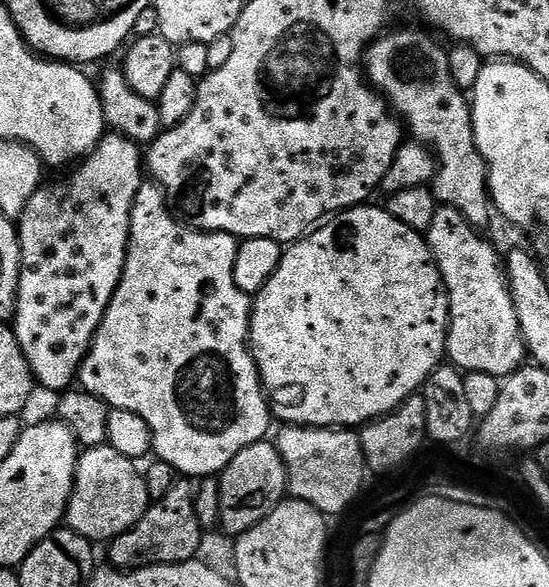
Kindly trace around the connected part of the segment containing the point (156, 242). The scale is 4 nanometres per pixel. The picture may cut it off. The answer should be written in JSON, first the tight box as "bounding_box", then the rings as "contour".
{"bounding_box":[77,182,273,478],"contour":[[[144,182],[141,190],[135,199],[135,205],[131,211],[131,241],[127,247],[127,261],[125,262],[125,270],[121,282],[117,286],[117,290],[113,294],[113,302],[109,306],[109,310],[105,314],[105,318],[101,322],[101,326],[95,331],[95,340],[91,344],[91,349],[87,352],[87,357],[83,360],[83,366],[79,369],[77,377],[78,383],[81,385],[82,391],[92,392],[97,394],[111,408],[120,408],[121,410],[133,410],[133,414],[141,414],[141,418],[145,418],[145,422],[149,422],[149,430],[151,431],[151,447],[154,455],[160,460],[169,462],[169,466],[175,468],[176,473],[183,478],[211,478],[216,474],[222,473],[223,469],[229,466],[229,462],[233,462],[233,458],[237,458],[237,454],[241,454],[241,450],[245,450],[245,446],[253,446],[258,440],[264,439],[273,425],[273,413],[271,405],[267,399],[267,394],[263,390],[263,382],[259,379],[259,368],[255,364],[255,359],[251,357],[251,349],[249,347],[249,337],[251,334],[251,306],[253,303],[252,297],[246,296],[241,289],[233,282],[233,262],[237,258],[237,250],[239,249],[240,241],[229,235],[228,232],[201,232],[182,222],[173,215],[168,203],[167,197],[162,188],[154,182]]]}

